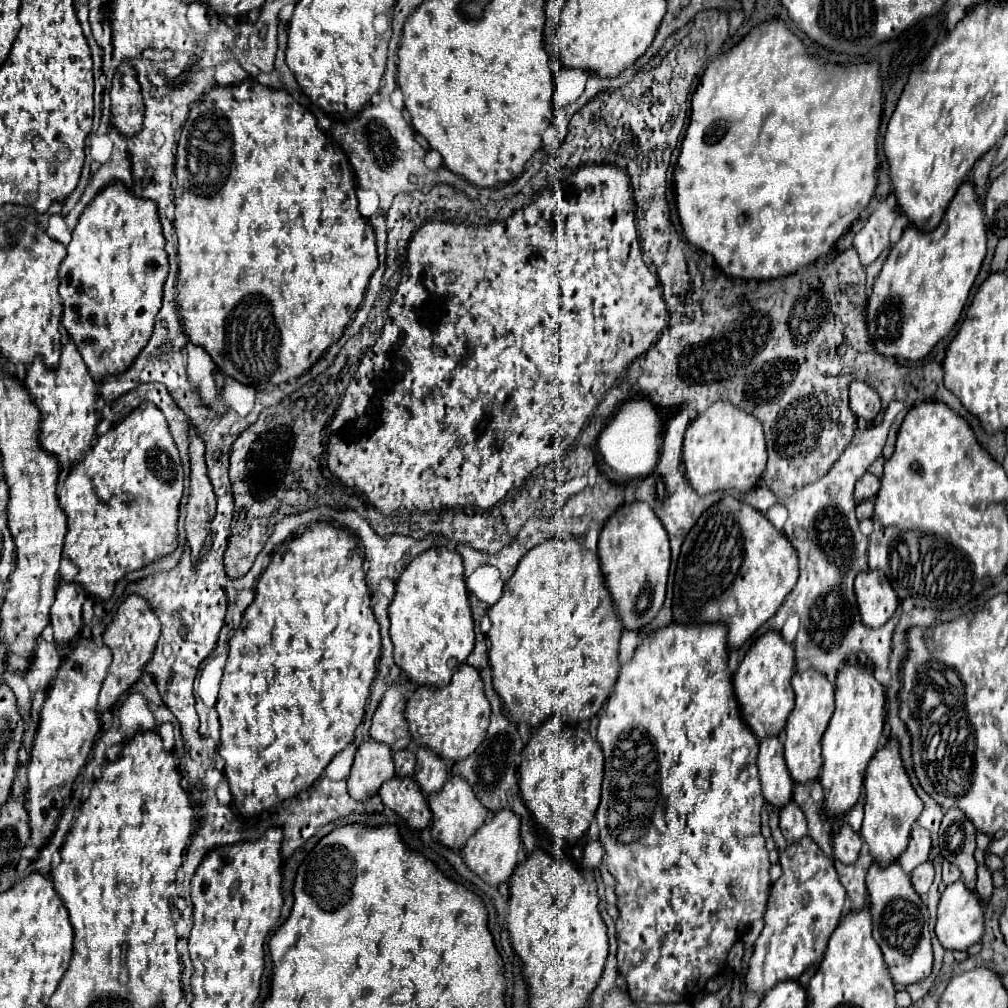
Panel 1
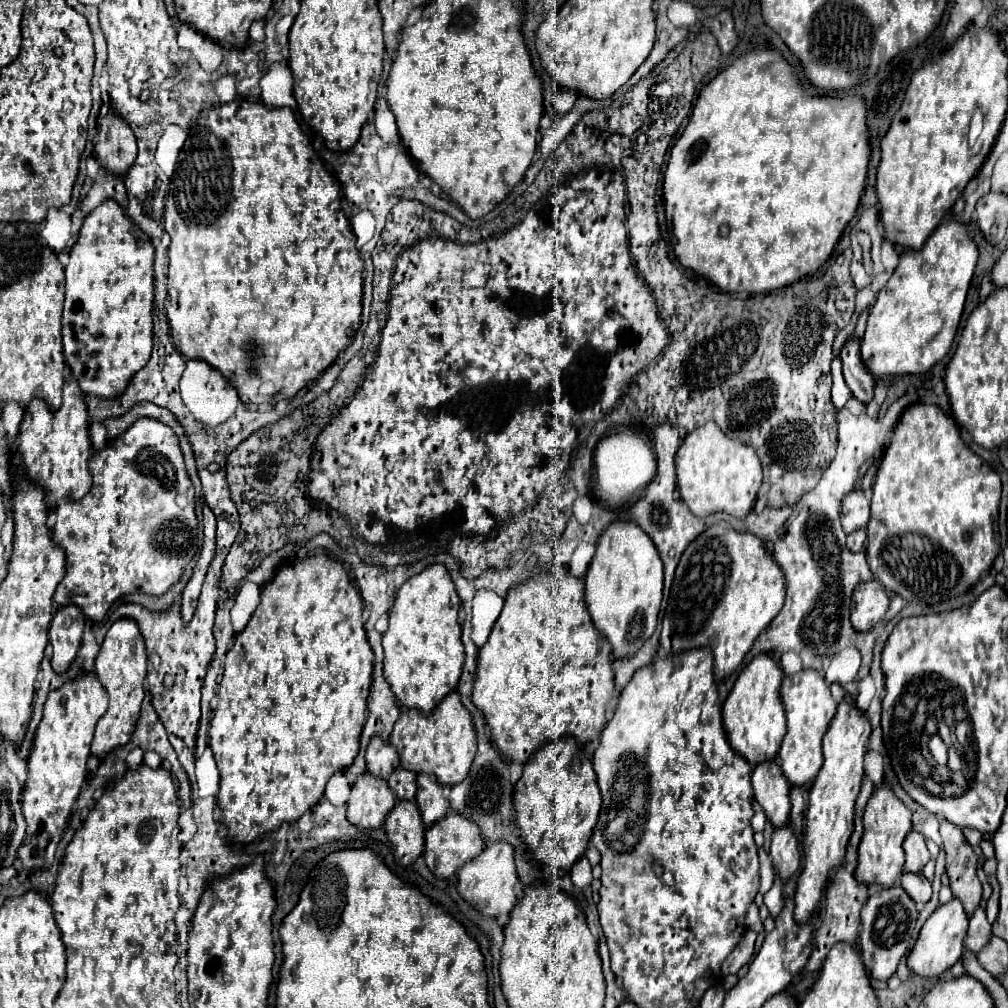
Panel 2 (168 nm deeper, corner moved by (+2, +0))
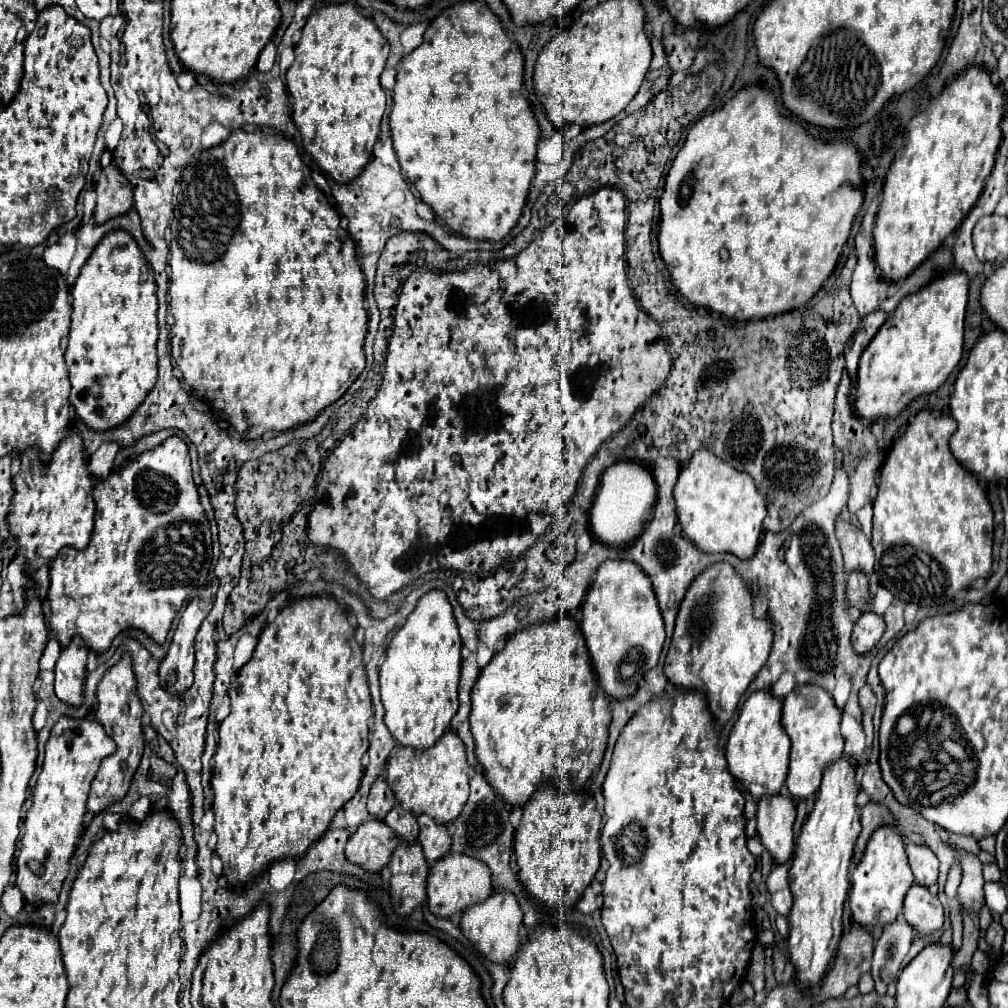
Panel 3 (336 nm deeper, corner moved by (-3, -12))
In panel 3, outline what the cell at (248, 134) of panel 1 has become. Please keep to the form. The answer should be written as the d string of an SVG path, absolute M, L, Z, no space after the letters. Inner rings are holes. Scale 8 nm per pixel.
M262 130L230 132L230 136L222 144L218 144L214 148L204 148L198 154L194 154L192 162L182 172L176 198L178 198L178 202L176 202L174 220L172 220L172 226L170 226L172 240L170 240L170 290L168 290L168 296L170 296L170 312L172 312L174 320L176 320L172 330L170 330L170 336L172 336L172 358L176 360L176 366L180 368L184 382L190 384L194 388L194 392L202 400L210 400L214 404L214 410L218 412L218 416L222 420L226 420L238 432L238 436L244 438L244 440L250 440L250 438L256 438L256 436L264 436L264 434L268 434L272 430L290 430L292 426L298 426L298 424L314 420L326 406L334 404L350 388L350 384L360 376L360 372L364 370L364 354L362 354L364 350L362 350L362 346L364 346L364 336L366 336L366 328L368 328L368 314L366 314L366 308L364 308L364 274L362 274L362 268L358 264L356 244L350 238L348 230L342 228L342 218L340 218L338 210L332 206L332 202L326 198L326 194L320 188L316 188L316 184L312 180L312 170L302 160L296 142L286 138L282 132L276 132L276 134L264 134Z

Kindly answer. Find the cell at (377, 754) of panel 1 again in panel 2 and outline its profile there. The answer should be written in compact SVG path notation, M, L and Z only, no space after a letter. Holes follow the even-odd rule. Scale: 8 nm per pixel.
M363 774L357 786L351 788L347 802L347 820L359 830L377 830L385 824L387 814L395 806L395 796L385 780L373 780Z

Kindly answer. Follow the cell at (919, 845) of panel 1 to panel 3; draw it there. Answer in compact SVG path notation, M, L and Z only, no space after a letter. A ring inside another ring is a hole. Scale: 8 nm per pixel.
M908 844L906 846L908 862L914 872L916 884L920 886L932 886L938 878L938 858L928 846L918 846L918 844Z

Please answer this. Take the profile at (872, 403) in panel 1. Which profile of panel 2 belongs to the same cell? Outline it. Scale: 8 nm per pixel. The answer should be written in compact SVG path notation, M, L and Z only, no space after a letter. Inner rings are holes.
M851 338L843 344L841 364L843 364L845 382L851 388L853 396L857 400L861 400L863 404L871 402L875 380L871 378L867 368L863 368L863 362L861 362L861 356L859 356L859 338Z

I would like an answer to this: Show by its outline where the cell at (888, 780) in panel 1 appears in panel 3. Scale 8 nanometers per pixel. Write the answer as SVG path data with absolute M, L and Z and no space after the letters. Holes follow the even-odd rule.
M886 826L878 828L874 836L870 838L870 844L866 846L866 852L852 872L852 890L850 890L850 910L852 920L870 926L872 930L884 928L884 924L890 924L898 918L902 912L902 900L908 892L908 888L914 884L912 870L908 866L906 858L906 844L898 828Z

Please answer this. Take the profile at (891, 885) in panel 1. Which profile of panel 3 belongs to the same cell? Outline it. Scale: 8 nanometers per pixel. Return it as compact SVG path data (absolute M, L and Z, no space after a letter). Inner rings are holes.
M896 920L882 928L876 940L872 956L872 978L876 982L876 992L886 994L888 984L898 976L902 960L906 958L910 944L914 940L914 928L906 920Z

